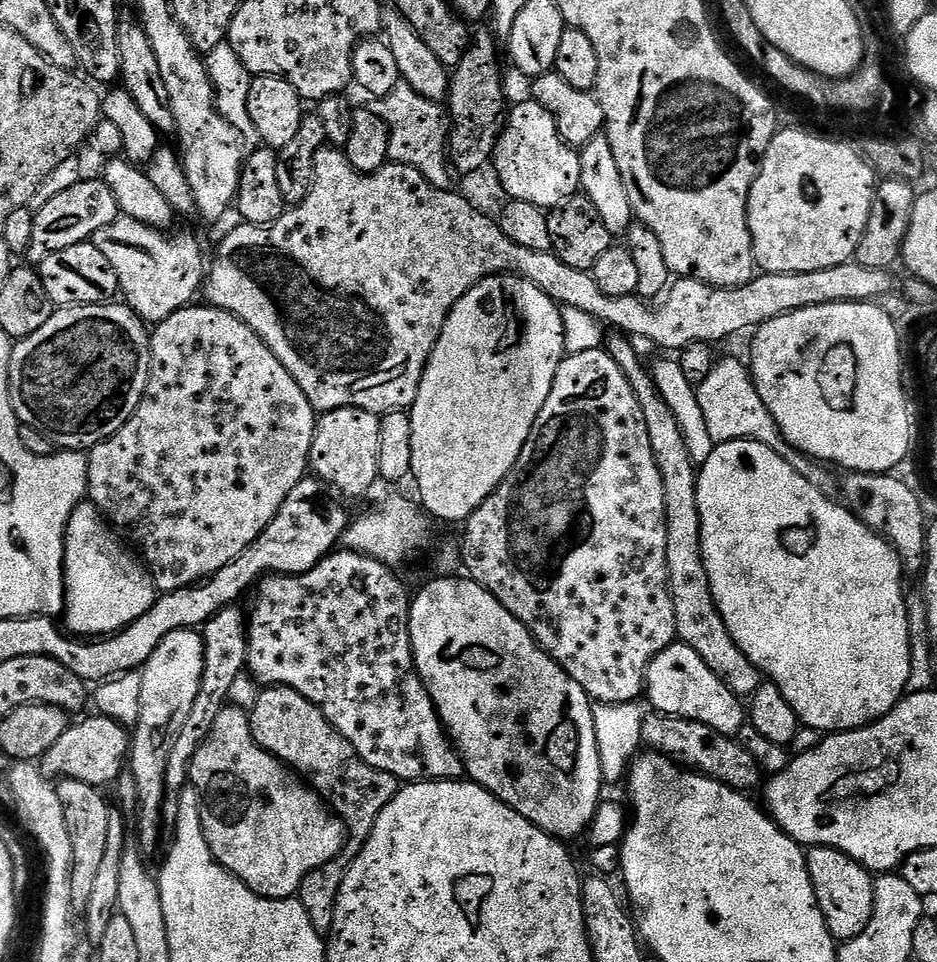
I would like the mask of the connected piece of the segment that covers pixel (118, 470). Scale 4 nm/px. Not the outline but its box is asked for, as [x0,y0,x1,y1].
[86,306,318,593]

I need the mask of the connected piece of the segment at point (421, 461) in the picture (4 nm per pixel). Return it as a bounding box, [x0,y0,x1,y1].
[410,274,565,521]

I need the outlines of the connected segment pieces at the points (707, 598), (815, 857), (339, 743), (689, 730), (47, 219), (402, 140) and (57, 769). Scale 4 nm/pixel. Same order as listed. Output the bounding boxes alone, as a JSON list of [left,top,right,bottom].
[[606,331,762,698],[806,847,875,942],[250,686,398,846],[643,714,762,790],[32,178,121,254],[374,82,453,189],[42,714,130,786]]

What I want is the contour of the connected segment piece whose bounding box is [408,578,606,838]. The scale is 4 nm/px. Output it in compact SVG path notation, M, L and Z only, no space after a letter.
M459 578L433 579L417 596L415 593L410 604L408 625L412 639L412 653L416 659L418 674L430 694L437 714L440 715L440 723L444 725L449 737L454 738L458 745L467 775L475 783L481 784L482 787L493 792L503 804L510 805L515 812L525 816L531 824L538 825L540 831L550 832L558 838L568 838L564 836L570 835L571 832L583 833L595 818L596 810L602 803L600 787L605 787L606 784L598 742L594 734L593 701L584 688L578 686L578 682L574 682L574 678L565 674L564 669L537 644L527 626L514 614L506 611L488 589L483 588L471 578L463 578L464 580L458 580Z

